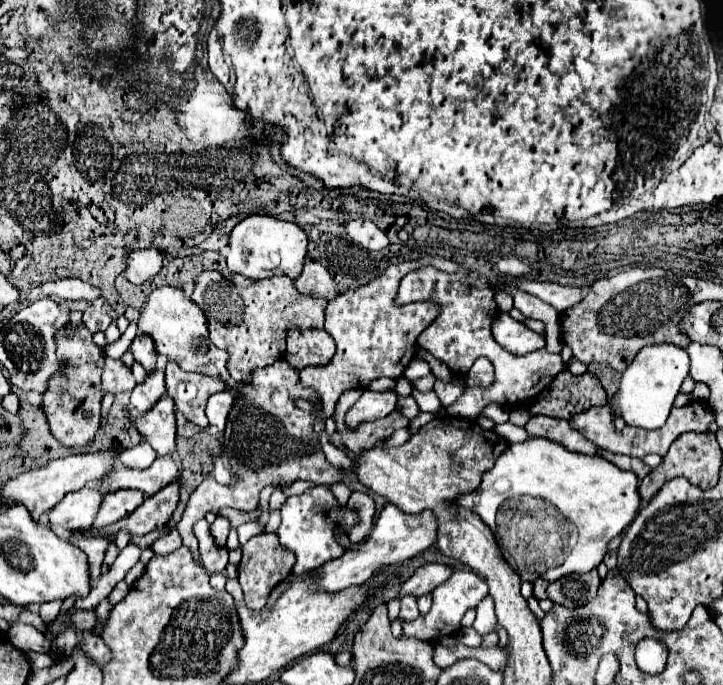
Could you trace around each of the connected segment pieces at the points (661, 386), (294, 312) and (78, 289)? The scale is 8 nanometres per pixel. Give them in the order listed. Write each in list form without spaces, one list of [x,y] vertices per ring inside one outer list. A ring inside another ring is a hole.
[[[662,343],[662,345],[646,345],[634,359],[634,363],[624,371],[616,403],[610,401],[608,407],[612,413],[624,415],[624,421],[642,429],[658,429],[666,423],[674,399],[682,387],[682,381],[690,373],[690,357],[684,347]]]
[[[204,271],[196,279],[192,301],[206,313],[210,341],[230,353],[228,371],[236,381],[248,381],[252,369],[266,367],[284,357],[288,327],[324,328],[326,301],[298,293],[290,277],[270,277],[250,287],[238,287],[218,271]]]
[[[58,279],[58,281],[46,281],[38,287],[44,297],[62,297],[62,299],[84,299],[88,303],[94,303],[96,297],[96,287],[80,281],[80,279]]]

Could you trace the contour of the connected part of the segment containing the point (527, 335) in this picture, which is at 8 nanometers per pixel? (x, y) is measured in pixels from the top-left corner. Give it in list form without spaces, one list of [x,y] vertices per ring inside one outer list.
[[[508,313],[498,315],[492,325],[492,333],[496,342],[514,355],[524,355],[526,351],[544,347],[544,337],[540,333],[534,333],[522,321],[512,319]]]

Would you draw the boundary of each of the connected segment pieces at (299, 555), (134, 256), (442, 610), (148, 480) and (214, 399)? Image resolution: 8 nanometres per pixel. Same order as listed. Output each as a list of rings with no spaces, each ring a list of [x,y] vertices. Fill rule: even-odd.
[[[314,485],[306,489],[298,497],[288,497],[280,507],[282,523],[276,531],[280,545],[296,555],[296,565],[292,569],[294,575],[308,573],[332,557],[344,555],[346,547],[338,543],[338,529],[342,527],[346,533],[358,523],[358,511],[340,505],[328,485]]]
[[[140,249],[130,253],[126,277],[130,283],[140,285],[152,279],[164,267],[164,251],[160,249]]]
[[[462,569],[462,571],[456,571],[446,583],[438,585],[432,593],[434,593],[434,603],[426,615],[420,615],[414,621],[402,621],[402,631],[406,637],[416,637],[416,639],[432,643],[442,637],[456,635],[462,629],[460,621],[462,621],[464,613],[470,607],[476,607],[488,593],[488,589],[486,589],[486,581],[482,581],[482,577],[478,577],[478,573],[474,573],[472,569]]]
[[[158,457],[148,469],[130,469],[130,467],[114,467],[100,483],[100,491],[114,491],[114,489],[140,489],[146,495],[154,495],[168,483],[178,477],[180,465],[170,457]]]
[[[220,391],[220,393],[216,393],[216,395],[212,395],[212,397],[208,399],[206,415],[208,415],[210,425],[220,427],[220,431],[224,429],[228,411],[230,411],[230,407],[232,407],[232,401],[234,401],[234,395],[228,393],[228,391]]]

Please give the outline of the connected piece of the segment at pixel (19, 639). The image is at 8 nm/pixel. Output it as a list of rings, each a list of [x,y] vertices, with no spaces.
[[[13,624],[8,629],[8,639],[20,650],[32,650],[38,653],[51,651],[51,641],[30,624]]]

